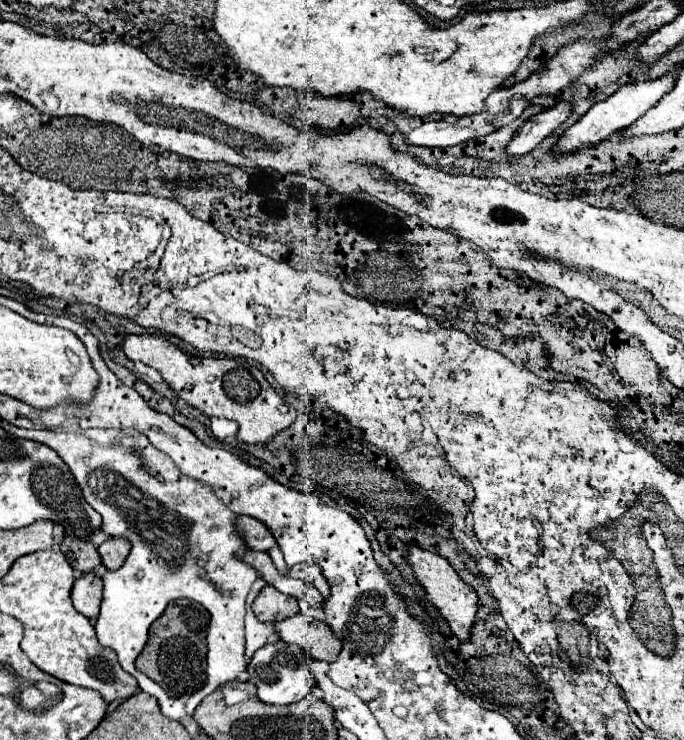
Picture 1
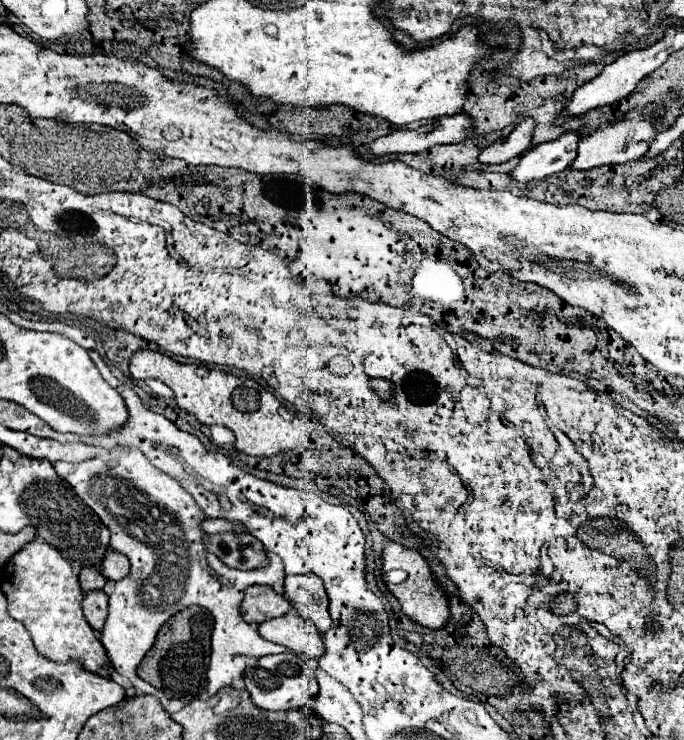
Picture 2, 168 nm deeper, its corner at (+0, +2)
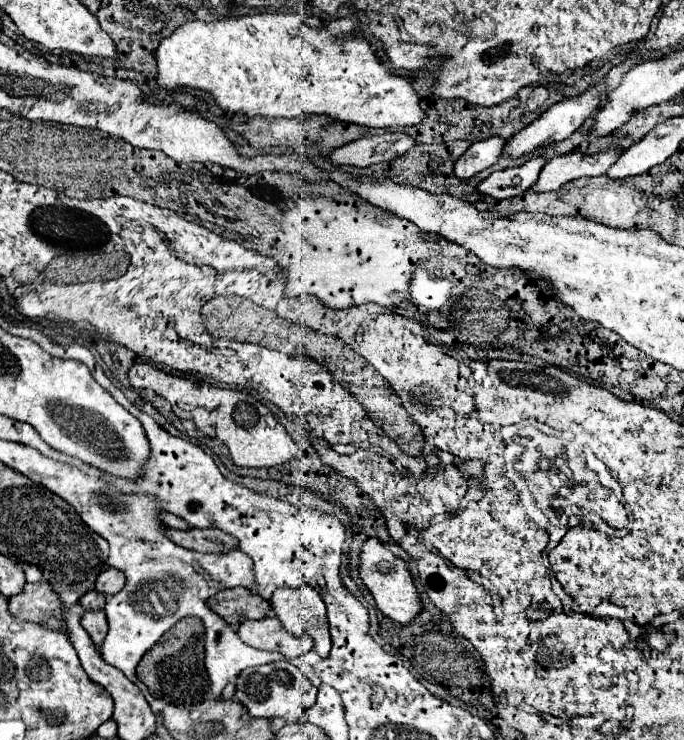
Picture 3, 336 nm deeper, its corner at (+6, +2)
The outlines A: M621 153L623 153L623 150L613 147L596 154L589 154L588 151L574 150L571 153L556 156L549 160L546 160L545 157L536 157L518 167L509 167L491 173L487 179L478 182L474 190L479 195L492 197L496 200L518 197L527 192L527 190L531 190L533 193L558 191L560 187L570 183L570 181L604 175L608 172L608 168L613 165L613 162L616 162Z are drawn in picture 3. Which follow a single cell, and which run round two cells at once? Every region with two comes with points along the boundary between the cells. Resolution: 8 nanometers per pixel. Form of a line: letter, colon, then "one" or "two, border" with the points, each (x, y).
A: two, border (547, 160), (540, 167), (531, 189)

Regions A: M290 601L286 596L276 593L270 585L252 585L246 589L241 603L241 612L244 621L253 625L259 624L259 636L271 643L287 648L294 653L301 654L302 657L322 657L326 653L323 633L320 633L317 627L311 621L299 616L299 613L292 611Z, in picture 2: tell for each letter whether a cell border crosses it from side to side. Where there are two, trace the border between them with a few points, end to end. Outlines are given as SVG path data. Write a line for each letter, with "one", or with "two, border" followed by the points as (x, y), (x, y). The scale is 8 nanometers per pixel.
A: two, border (291, 611), (269, 618), (259, 624)

